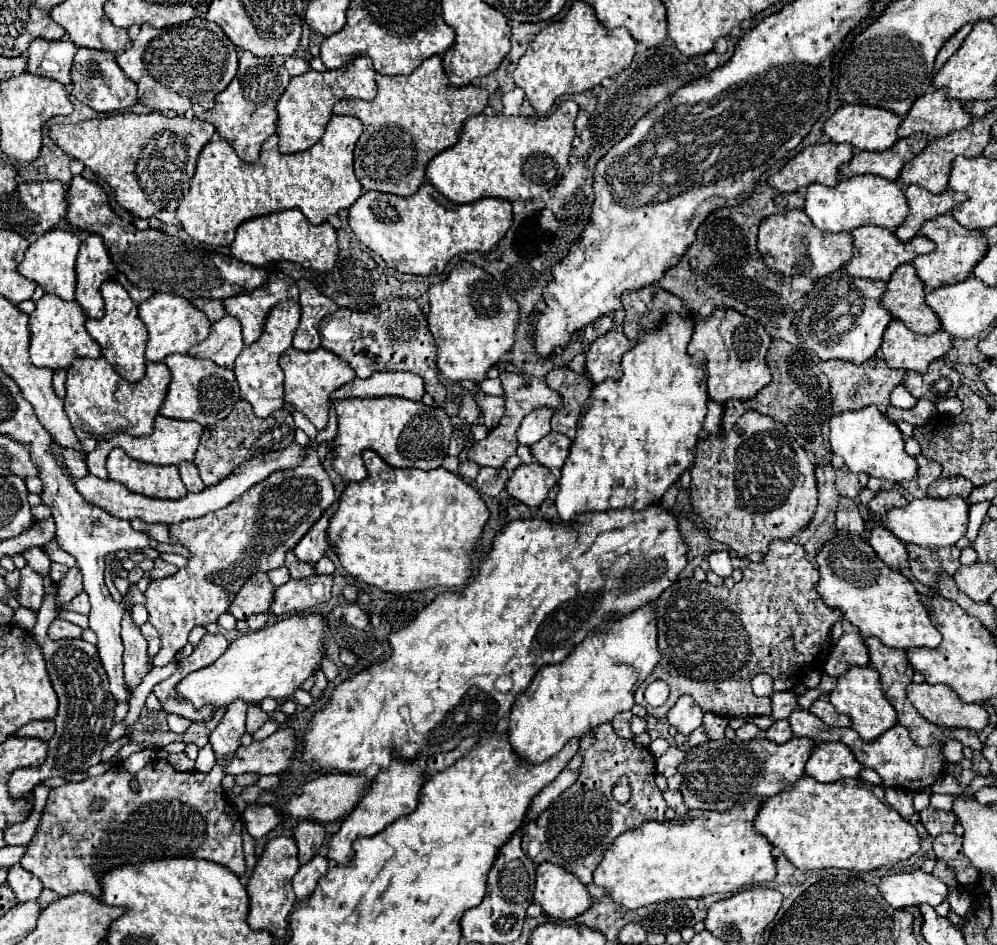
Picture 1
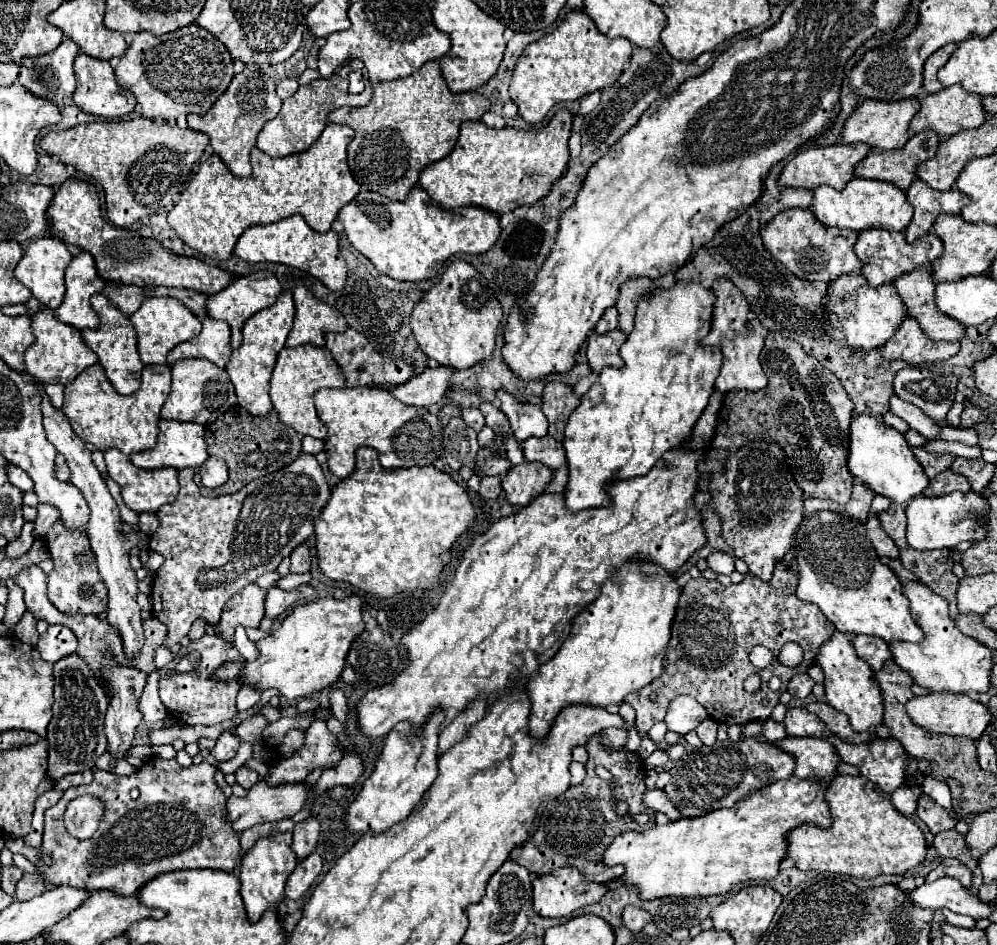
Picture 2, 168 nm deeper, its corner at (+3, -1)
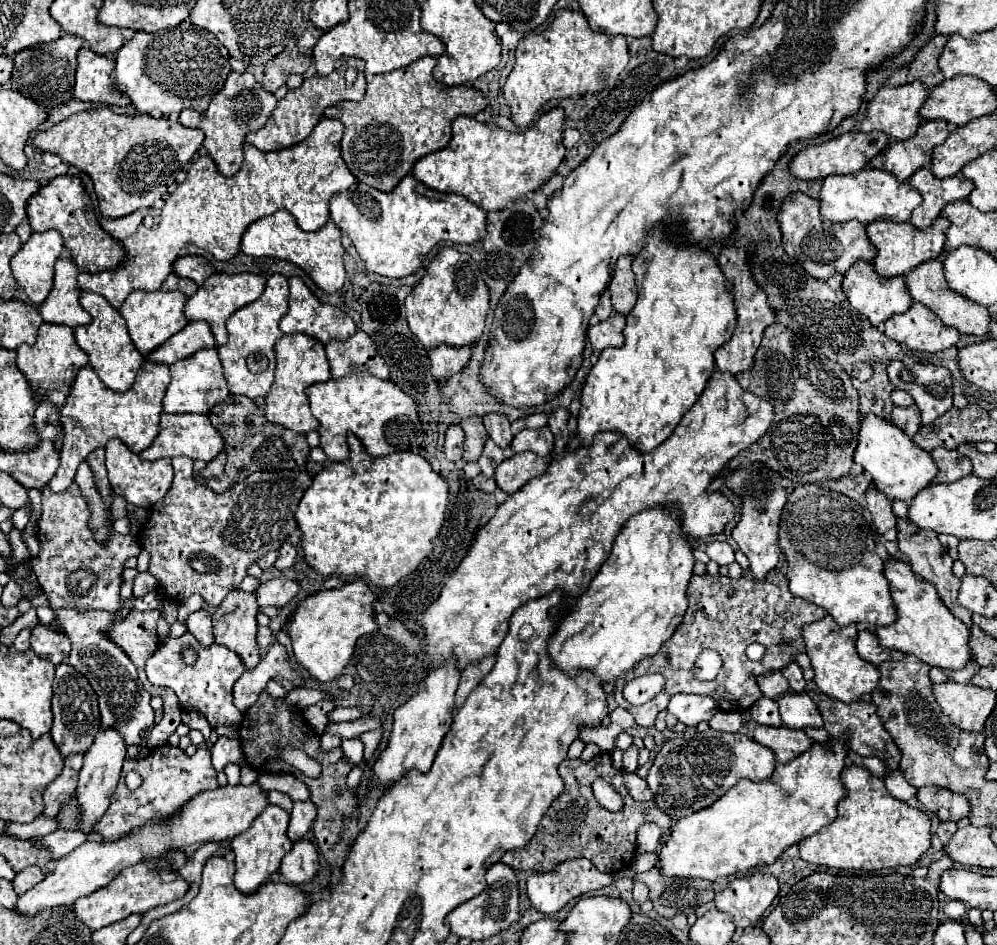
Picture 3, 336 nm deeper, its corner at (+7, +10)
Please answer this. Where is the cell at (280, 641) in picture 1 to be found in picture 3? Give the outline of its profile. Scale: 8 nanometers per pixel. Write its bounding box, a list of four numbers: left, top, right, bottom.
[286,578,378,682]

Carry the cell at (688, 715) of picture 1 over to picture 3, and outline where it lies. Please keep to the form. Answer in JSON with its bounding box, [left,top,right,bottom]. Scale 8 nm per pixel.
[668,694,718,728]

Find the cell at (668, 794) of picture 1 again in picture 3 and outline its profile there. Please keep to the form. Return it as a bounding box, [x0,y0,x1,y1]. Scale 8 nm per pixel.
[624,774,654,802]

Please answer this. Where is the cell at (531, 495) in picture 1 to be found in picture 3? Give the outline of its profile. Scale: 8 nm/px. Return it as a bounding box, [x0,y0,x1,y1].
[494,452,548,494]

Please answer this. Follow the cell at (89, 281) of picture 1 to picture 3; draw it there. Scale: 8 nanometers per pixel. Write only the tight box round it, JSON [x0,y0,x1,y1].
[40,258,90,328]

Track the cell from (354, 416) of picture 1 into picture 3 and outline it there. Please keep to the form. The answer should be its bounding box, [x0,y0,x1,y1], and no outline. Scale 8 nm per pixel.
[306,372,424,462]

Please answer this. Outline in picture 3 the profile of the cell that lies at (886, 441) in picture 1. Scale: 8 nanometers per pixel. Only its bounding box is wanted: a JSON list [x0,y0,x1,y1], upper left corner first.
[854,416,938,502]

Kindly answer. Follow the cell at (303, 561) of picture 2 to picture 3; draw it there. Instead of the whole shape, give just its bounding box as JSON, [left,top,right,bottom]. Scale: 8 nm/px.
[274,542,296,570]

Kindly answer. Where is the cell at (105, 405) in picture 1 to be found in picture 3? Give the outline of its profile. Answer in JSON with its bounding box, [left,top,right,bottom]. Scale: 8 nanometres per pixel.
[50,362,170,492]

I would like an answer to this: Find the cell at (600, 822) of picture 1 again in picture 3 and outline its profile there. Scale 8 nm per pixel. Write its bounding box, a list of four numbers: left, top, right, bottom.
[502,752,672,874]

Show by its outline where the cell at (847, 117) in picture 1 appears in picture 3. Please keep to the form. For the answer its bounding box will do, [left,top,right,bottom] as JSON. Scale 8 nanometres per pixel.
[860,82,930,140]

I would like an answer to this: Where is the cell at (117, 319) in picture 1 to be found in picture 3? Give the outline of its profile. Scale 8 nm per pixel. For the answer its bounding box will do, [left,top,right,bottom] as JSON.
[74,294,144,392]

